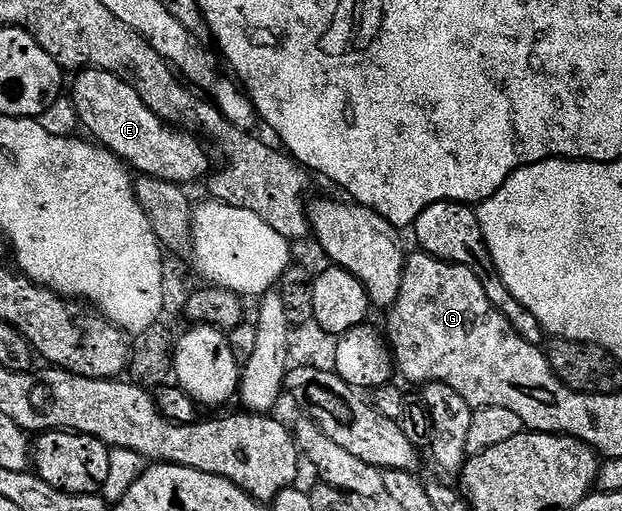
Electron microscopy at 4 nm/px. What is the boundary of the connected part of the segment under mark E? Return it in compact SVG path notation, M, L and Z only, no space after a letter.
M99 67L82 69L75 75L78 76L74 79L72 98L76 105L79 124L85 130L87 127L101 146L117 159L121 159L139 176L187 185L186 183L194 183L197 179L205 180L211 174L212 166L210 167L210 155L206 152L207 144L197 135L192 135L189 131L180 131L166 124L160 117L156 117L156 113L152 113L152 109L148 109L148 105L140 101L140 93L136 93L136 89L132 89L132 85L128 85L120 76L101 71Z

